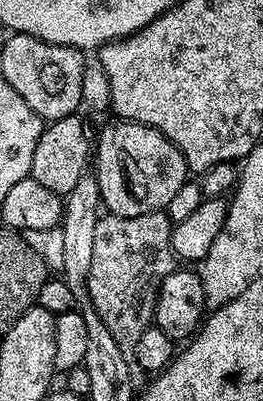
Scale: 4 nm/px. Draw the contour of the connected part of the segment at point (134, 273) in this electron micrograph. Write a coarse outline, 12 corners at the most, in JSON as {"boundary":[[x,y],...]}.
{"boundary":[[165,213],[99,217],[87,286],[124,362],[176,268]]}

